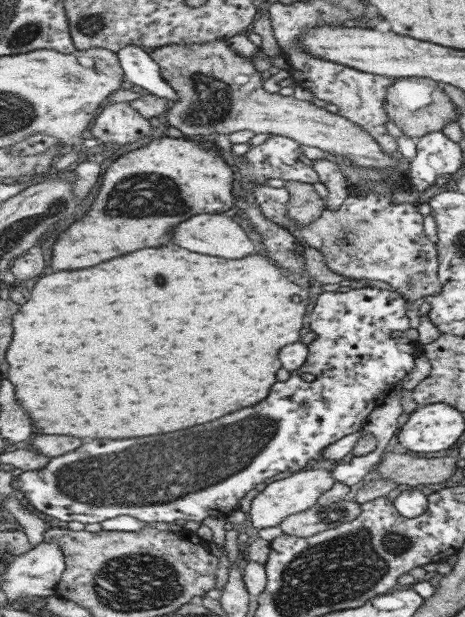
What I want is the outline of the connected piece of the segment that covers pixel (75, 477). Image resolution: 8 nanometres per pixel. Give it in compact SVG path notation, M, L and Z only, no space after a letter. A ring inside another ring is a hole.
M366 287L363 289L349 290L348 292L323 292L315 301L316 305L314 307L314 310L309 314L308 327L318 337L309 344L309 355L306 359L306 362L300 368L298 368L298 370L291 371L290 377L286 381L280 381L276 383L275 386L272 387L271 394L268 395L267 399L261 400L258 404L255 404L254 406L244 408L242 412L236 412L236 414L230 414L230 416L224 416L224 418L220 418L220 420L218 420L218 428L216 428L216 424L214 424L214 422L210 422L210 424L204 424L202 428L200 428L200 426L194 426L194 428L190 428L190 430L180 430L180 432L174 432L174 434L162 434L162 436L146 436L146 438L134 438L134 440L92 440L92 442L86 442L86 444L82 444L80 448L73 450L72 452L63 454L59 457L54 457L44 468L41 468L39 471L23 471L23 473L17 477L18 491L21 495L24 495L28 499L29 504L32 505L32 507L39 514L42 514L45 517L53 516L55 519L58 519L59 521L63 521L65 523L76 521L84 525L94 523L101 524L106 520L117 518L117 516L122 515L132 516L133 518L146 522L147 524L153 524L154 522L178 523L178 521L194 521L200 523L206 517L210 515L219 515L219 513L224 513L225 520L226 517L228 517L228 515L231 515L231 512L233 512L234 518L234 511L239 509L242 498L244 498L244 496L246 496L248 492L252 492L252 490L254 490L254 488L256 488L258 484L266 482L266 480L269 480L269 478L272 478L272 476L278 476L278 474L282 474L282 472L297 473L302 470L305 470L306 468L310 468L310 466L316 461L322 462L322 460L324 460L324 458L322 457L322 450L326 448L326 445L332 444L332 442L338 442L340 438L344 438L344 436L348 436L348 434L356 432L357 428L363 428L366 422L368 422L368 417L370 416L370 414L374 412L374 409L377 406L384 404L386 402L386 399L390 397L391 394L393 394L395 391L397 391L400 384L405 382L412 375L416 359L422 353L416 346L416 341L412 340L412 338L408 338L408 336L394 337L393 335L394 332L408 332L408 330L412 328L412 326L410 326L410 318L408 318L408 310L406 310L406 302L407 300L398 292L392 292L392 290L380 290L380 288L375 287ZM305 372L314 375L315 380L311 382L305 382L304 380L302 380L302 378L299 377L299 374L304 374Z

